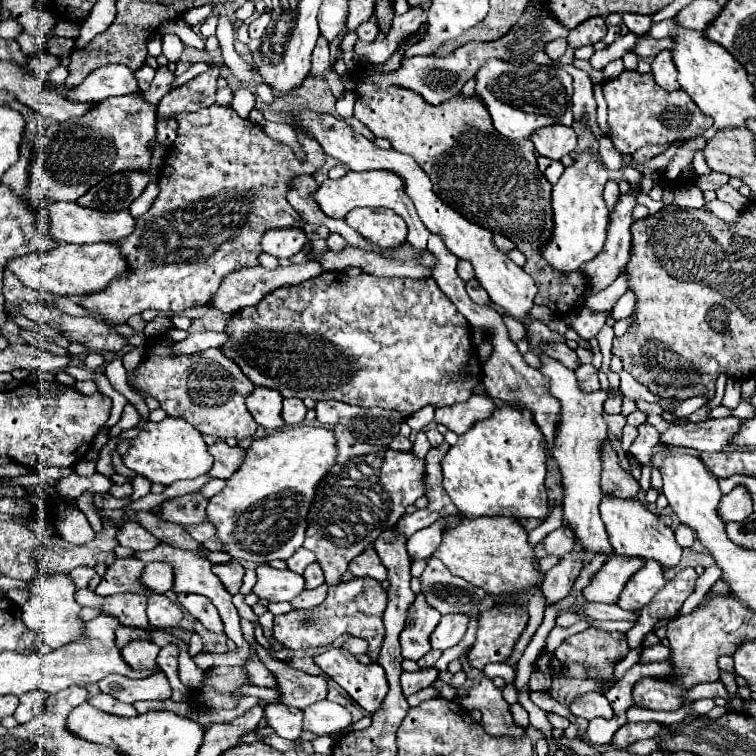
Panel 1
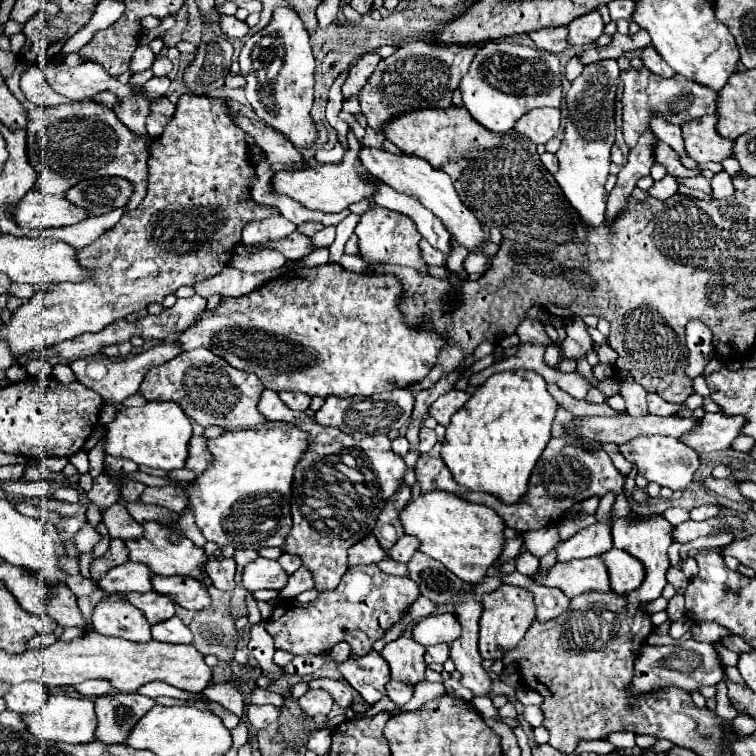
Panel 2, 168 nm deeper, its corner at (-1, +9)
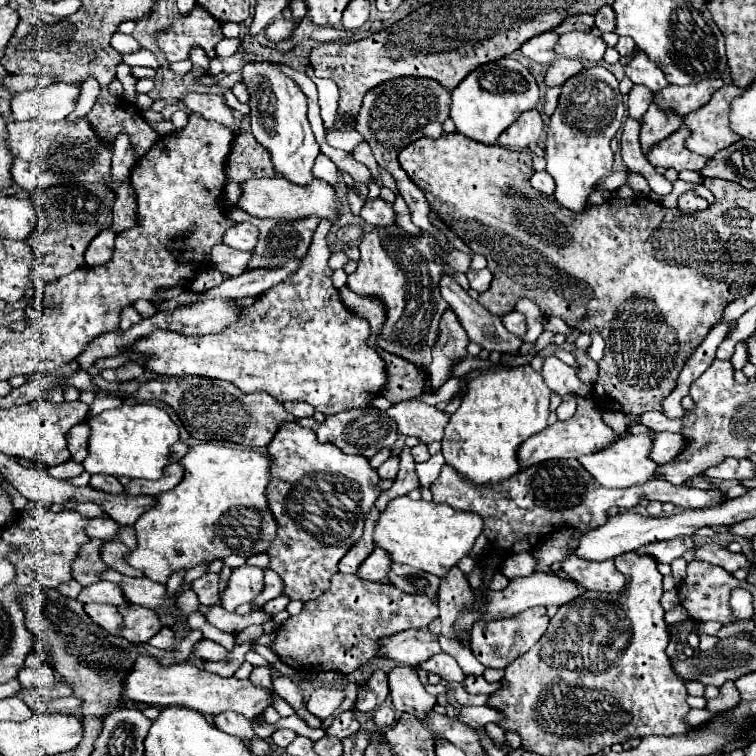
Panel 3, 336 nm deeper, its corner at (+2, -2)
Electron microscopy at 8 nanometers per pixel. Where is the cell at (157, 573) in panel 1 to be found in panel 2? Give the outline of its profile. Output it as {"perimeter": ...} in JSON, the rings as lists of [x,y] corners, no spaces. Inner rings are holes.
{"perimeter":[[[128,561],[124,565],[118,565],[106,573],[106,577],[100,581],[100,587],[108,593],[120,591],[120,593],[130,593],[130,591],[152,591],[152,573],[148,565]]]}

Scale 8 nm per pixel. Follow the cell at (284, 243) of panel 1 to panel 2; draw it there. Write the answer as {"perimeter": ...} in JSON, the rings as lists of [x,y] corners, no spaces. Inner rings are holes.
{"perimeter":[[[282,215],[268,217],[262,221],[250,221],[242,229],[242,241],[246,245],[258,245],[266,241],[280,241],[282,237],[288,237],[296,231],[296,225]]]}

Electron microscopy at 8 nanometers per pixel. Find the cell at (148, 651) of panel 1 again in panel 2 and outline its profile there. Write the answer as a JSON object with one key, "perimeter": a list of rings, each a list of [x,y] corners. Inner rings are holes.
{"perimeter":[[[118,595],[104,597],[94,613],[92,613],[92,627],[108,637],[120,637],[126,641],[136,641],[136,643],[146,643],[152,641],[150,633],[150,623],[134,605],[122,601]]]}

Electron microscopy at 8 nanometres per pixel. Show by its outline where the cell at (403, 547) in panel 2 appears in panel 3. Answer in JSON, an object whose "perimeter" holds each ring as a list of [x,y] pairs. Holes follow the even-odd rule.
{"perimeter":[[[375,548],[371,552],[371,556],[359,566],[357,576],[361,580],[369,580],[369,582],[379,582],[387,576],[387,570],[391,566],[391,560],[387,556],[387,552],[383,552],[381,548]]]}

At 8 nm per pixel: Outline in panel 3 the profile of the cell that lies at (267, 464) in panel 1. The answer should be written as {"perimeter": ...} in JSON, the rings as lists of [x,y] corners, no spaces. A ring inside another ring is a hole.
{"perimeter":[[[199,442],[189,446],[187,454],[179,462],[185,468],[183,480],[175,486],[175,490],[161,492],[159,496],[155,496],[153,508],[149,508],[135,522],[137,548],[127,556],[123,556],[129,562],[129,566],[141,570],[153,582],[167,584],[167,578],[177,570],[191,570],[199,564],[223,560],[231,554],[249,558],[253,554],[265,552],[277,532],[275,518],[265,498],[265,488],[269,484],[269,466],[271,466],[267,454],[253,448],[231,448],[231,446]]]}

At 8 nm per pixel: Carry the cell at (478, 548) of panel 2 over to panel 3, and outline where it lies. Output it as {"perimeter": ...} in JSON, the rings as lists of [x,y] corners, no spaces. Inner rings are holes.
{"perimeter":[[[399,496],[393,498],[375,520],[373,544],[383,548],[391,556],[391,562],[409,564],[441,578],[451,566],[471,552],[481,530],[483,520],[473,512],[457,512],[447,504],[425,500],[415,502],[409,496]]]}

